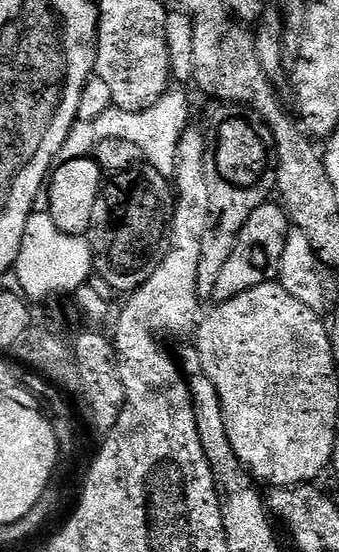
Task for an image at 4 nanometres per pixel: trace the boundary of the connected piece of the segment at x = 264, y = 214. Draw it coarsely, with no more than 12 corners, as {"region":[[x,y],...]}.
{"region":[[280,204],[243,223],[212,300],[277,281],[290,228]]}

